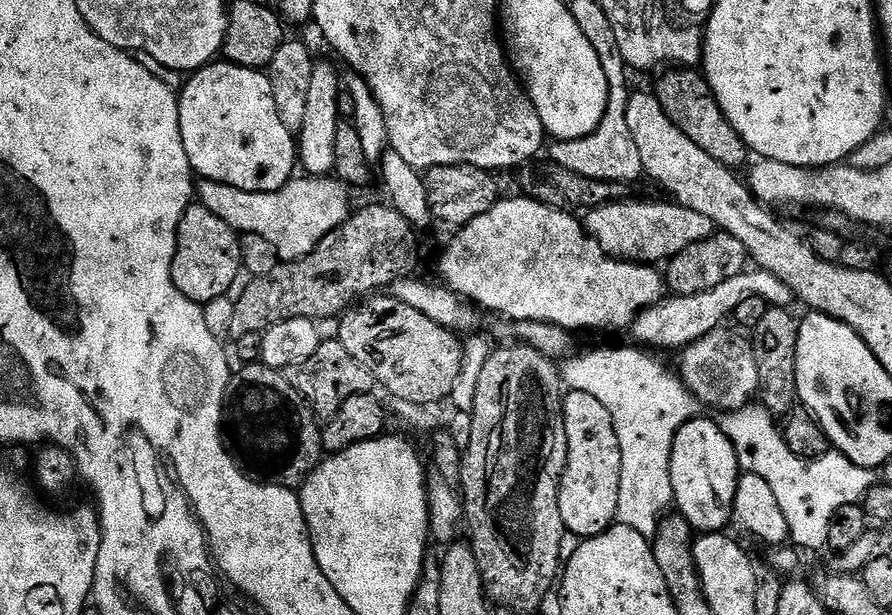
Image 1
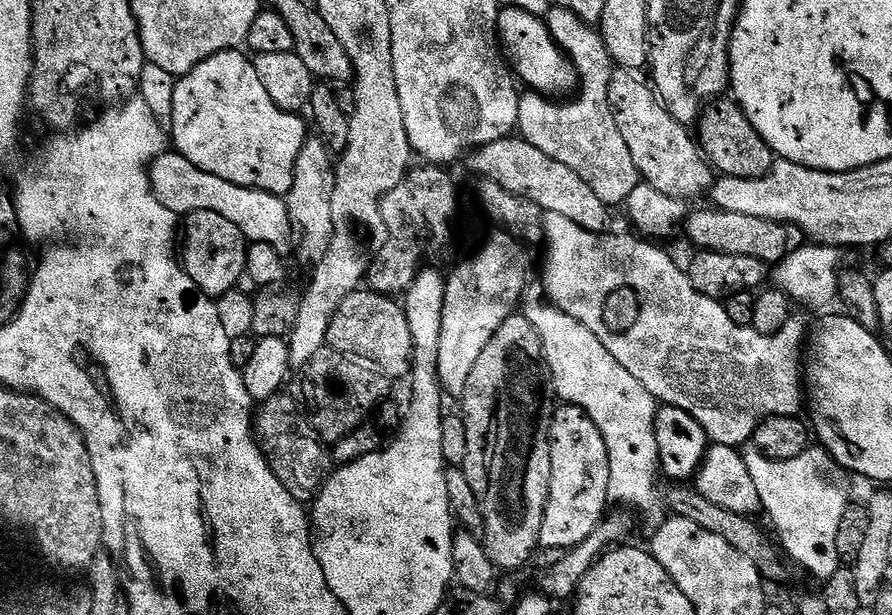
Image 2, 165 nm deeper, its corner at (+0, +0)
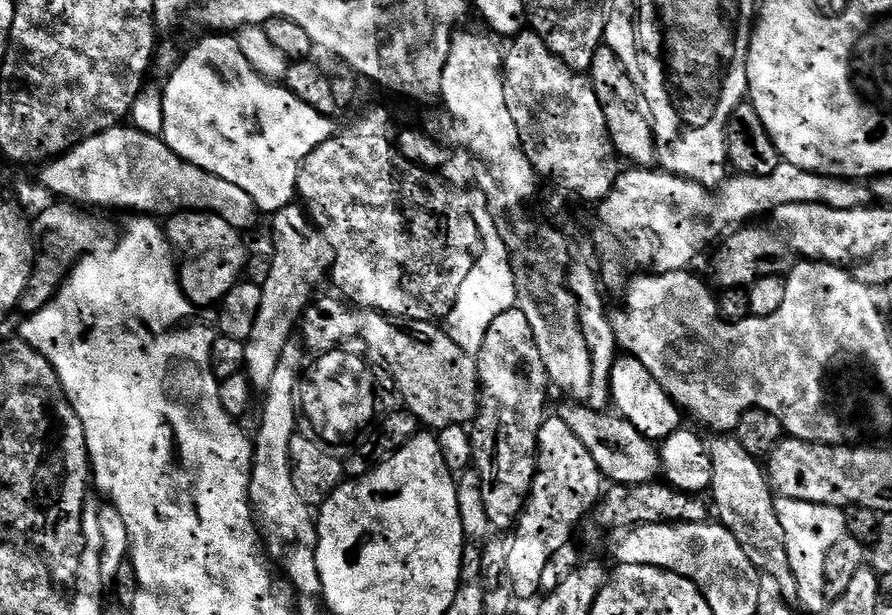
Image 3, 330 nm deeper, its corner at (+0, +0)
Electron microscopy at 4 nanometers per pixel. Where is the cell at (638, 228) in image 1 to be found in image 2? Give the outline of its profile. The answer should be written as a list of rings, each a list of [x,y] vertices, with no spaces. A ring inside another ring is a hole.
[[[711,211],[696,212],[693,216],[691,213],[687,217],[688,236],[697,244],[695,246],[697,249],[758,258],[769,266],[775,266],[785,260],[791,252],[804,247],[806,243],[804,231],[794,227],[793,224],[780,224],[777,220],[754,218],[746,214]]]

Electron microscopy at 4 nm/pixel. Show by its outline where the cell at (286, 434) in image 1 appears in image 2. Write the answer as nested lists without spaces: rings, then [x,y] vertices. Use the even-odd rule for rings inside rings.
[[[277,394],[259,401],[252,418],[252,435],[260,452],[268,459],[274,478],[297,498],[311,497],[324,487],[330,475],[330,452],[312,428],[311,419],[302,411],[297,397]]]

